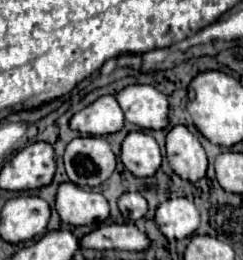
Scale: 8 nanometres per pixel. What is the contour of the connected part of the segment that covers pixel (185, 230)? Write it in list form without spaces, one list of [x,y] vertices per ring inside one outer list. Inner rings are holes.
[[[185,197],[167,199],[155,209],[155,223],[169,241],[177,241],[195,233],[199,227],[199,213],[193,201]]]

